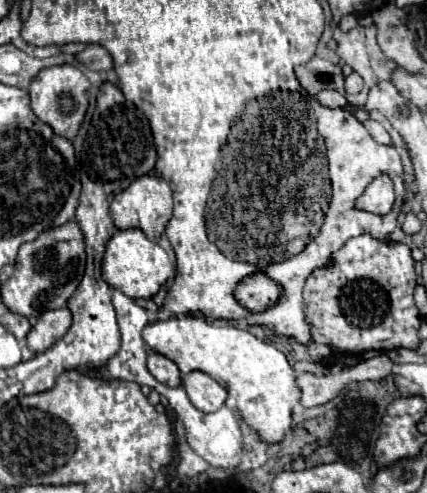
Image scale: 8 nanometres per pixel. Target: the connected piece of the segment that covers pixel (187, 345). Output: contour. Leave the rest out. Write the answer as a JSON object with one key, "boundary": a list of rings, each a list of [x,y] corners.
{"boundary":[[[196,316],[148,324],[142,336],[150,350],[170,358],[182,374],[200,370],[226,388],[228,394],[236,398],[236,408],[242,414],[242,420],[256,430],[262,442],[282,442],[290,432],[292,408],[300,402],[302,392],[286,354],[274,344],[258,340],[248,330],[236,326],[212,326]]]}

